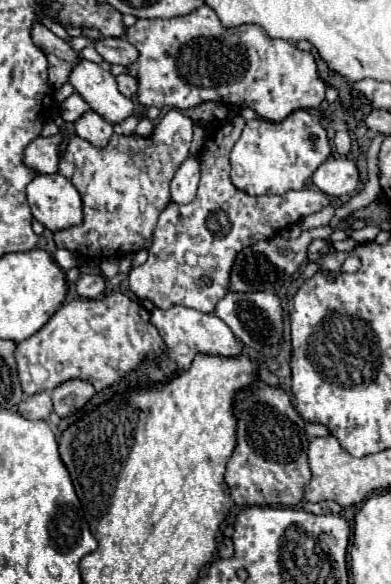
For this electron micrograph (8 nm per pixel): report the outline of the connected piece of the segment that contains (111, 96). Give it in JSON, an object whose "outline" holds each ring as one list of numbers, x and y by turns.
{"outline":[[80,57,72,67,68,81,74,85,76,93,80,93,84,101,112,125,134,113,132,101,118,91,114,75,98,63]]}

